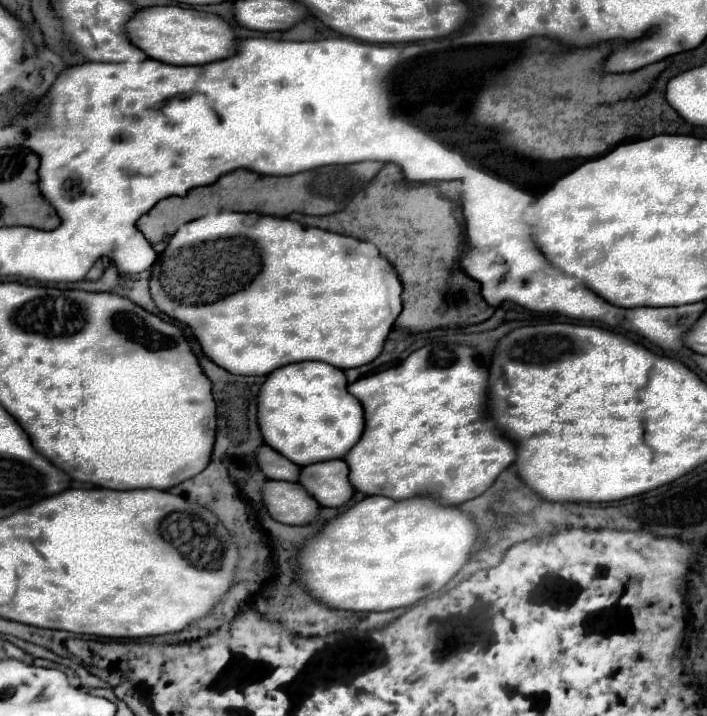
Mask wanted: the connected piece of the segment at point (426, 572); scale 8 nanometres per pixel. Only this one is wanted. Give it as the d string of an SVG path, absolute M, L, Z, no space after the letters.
M428 494L426 496L412 496L412 498L406 498L406 500L392 500L392 498L386 498L386 496L368 496L362 502L354 504L350 510L346 510L346 514L340 514L338 518L330 520L314 538L310 538L304 544L304 548L298 554L298 568L300 568L298 574L300 574L302 584L308 588L308 592L316 600L324 602L330 608L342 608L342 610L354 610L354 612L382 612L382 610L410 606L410 604L418 602L420 598L426 598L430 592L438 592L442 586L446 586L448 580L454 574L458 574L462 570L462 566L468 562L476 540L478 540L478 526L474 522L474 518L468 512L460 510L458 506L448 506L448 504L442 506L436 498L432 498Z

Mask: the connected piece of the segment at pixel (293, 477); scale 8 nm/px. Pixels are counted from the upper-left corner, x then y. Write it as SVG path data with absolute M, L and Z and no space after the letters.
M260 446L258 454L258 466L264 472L266 478L270 480L286 480L286 482L298 482L300 478L300 466L284 458L280 452L276 452L270 446Z

